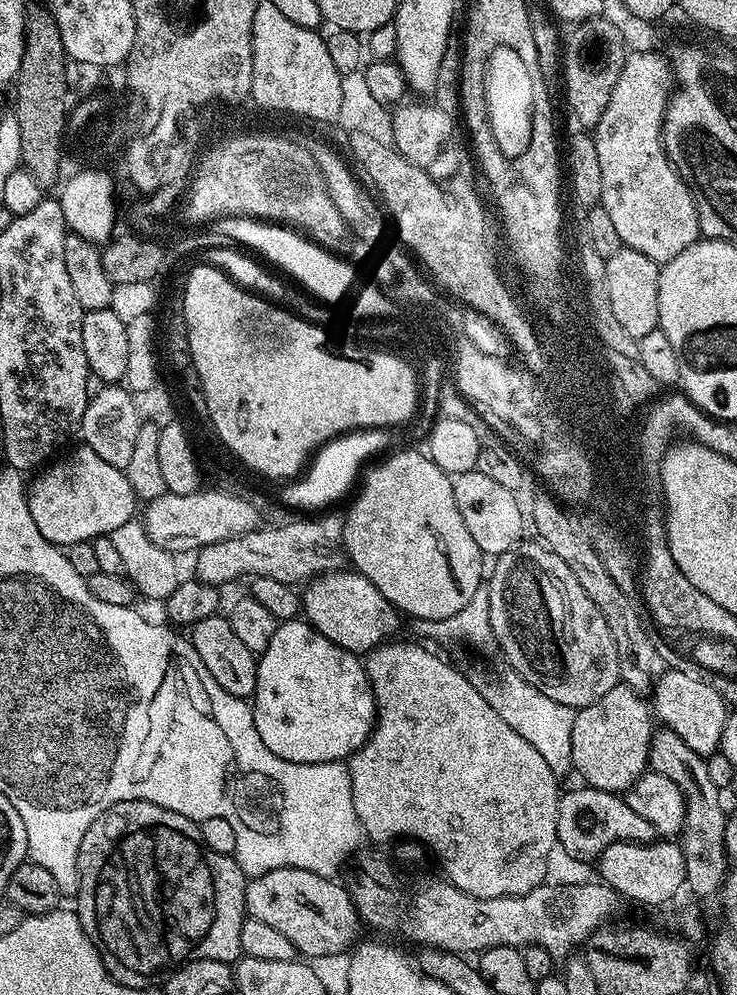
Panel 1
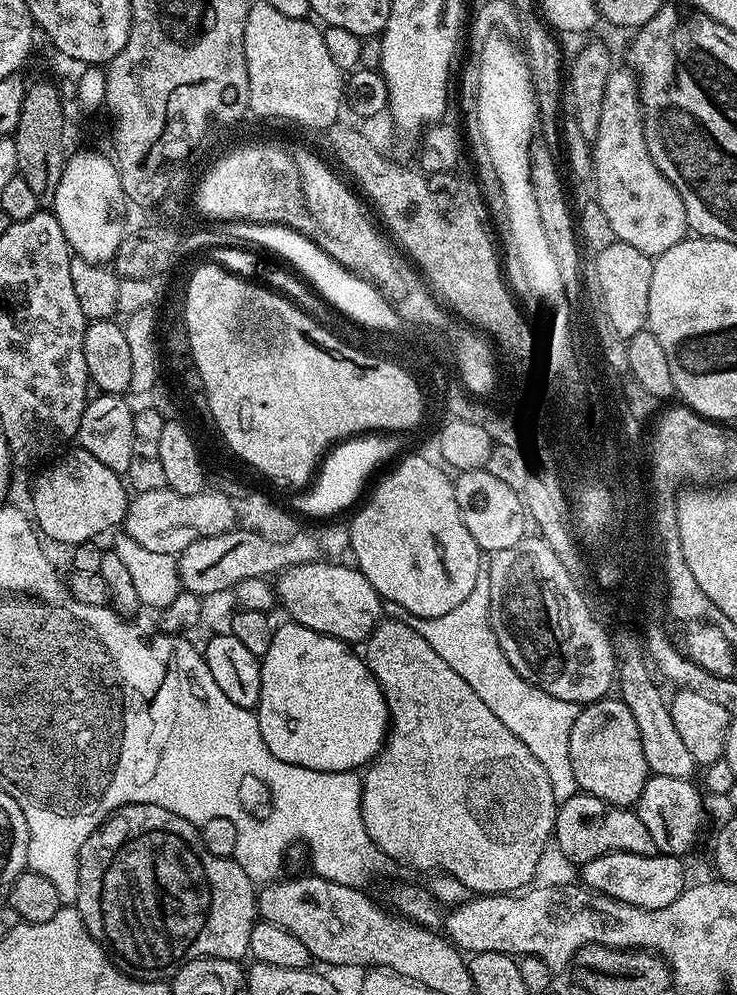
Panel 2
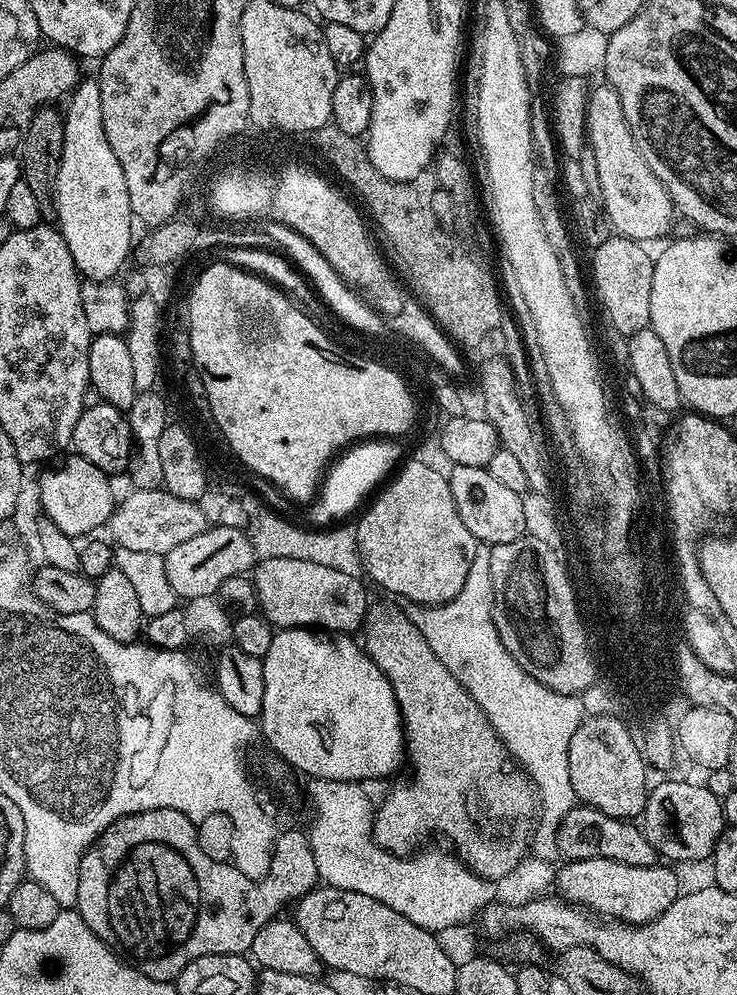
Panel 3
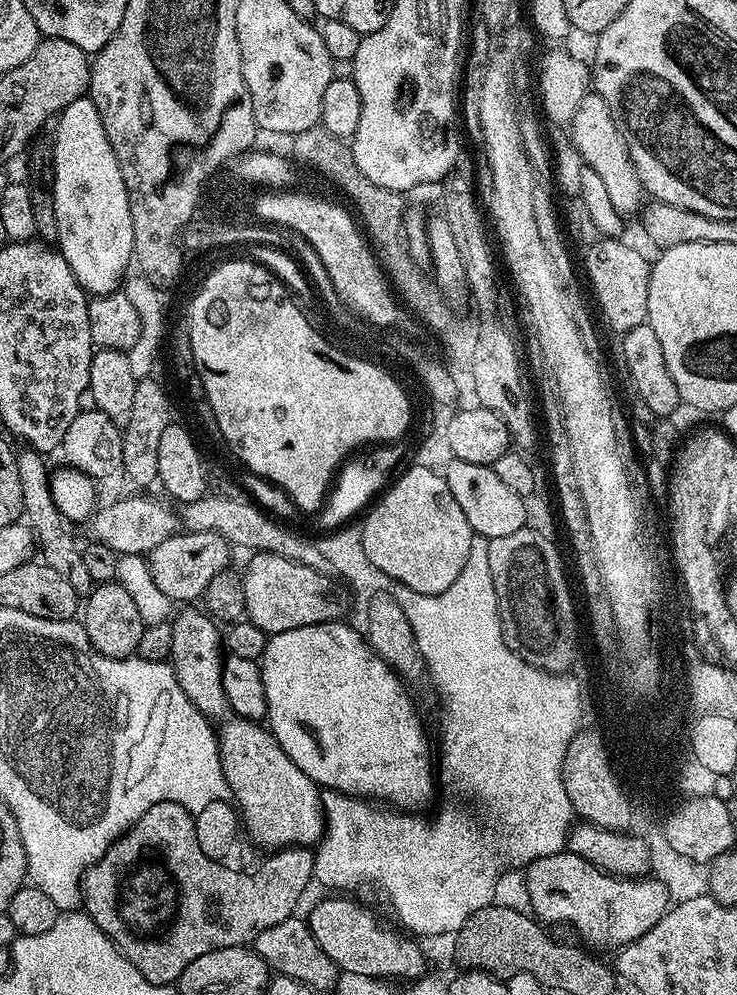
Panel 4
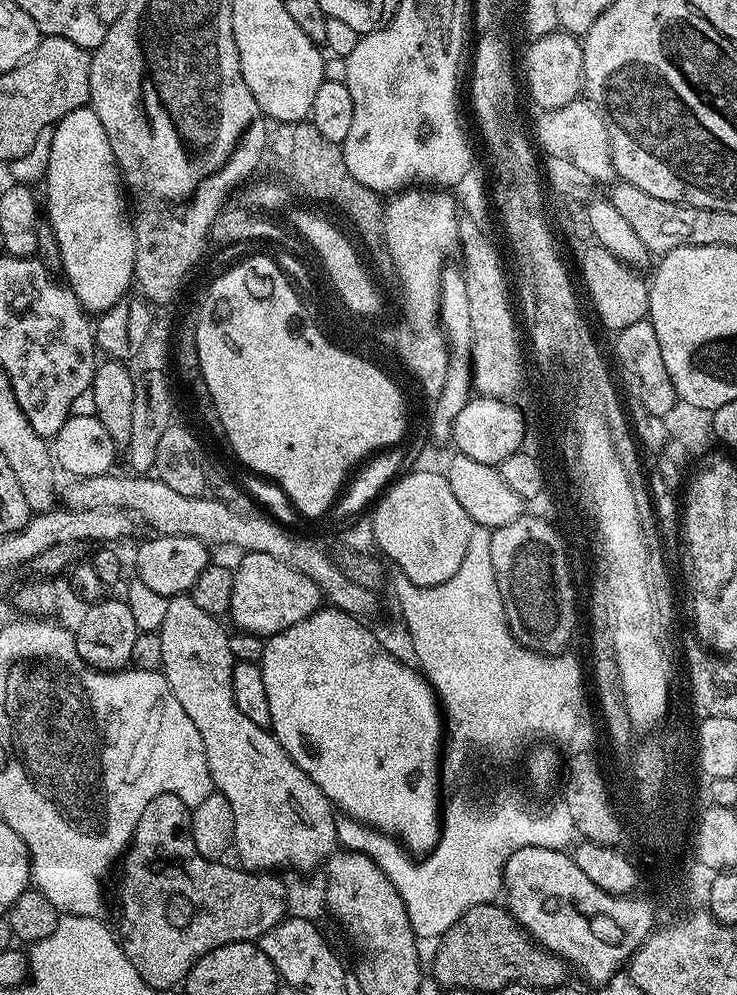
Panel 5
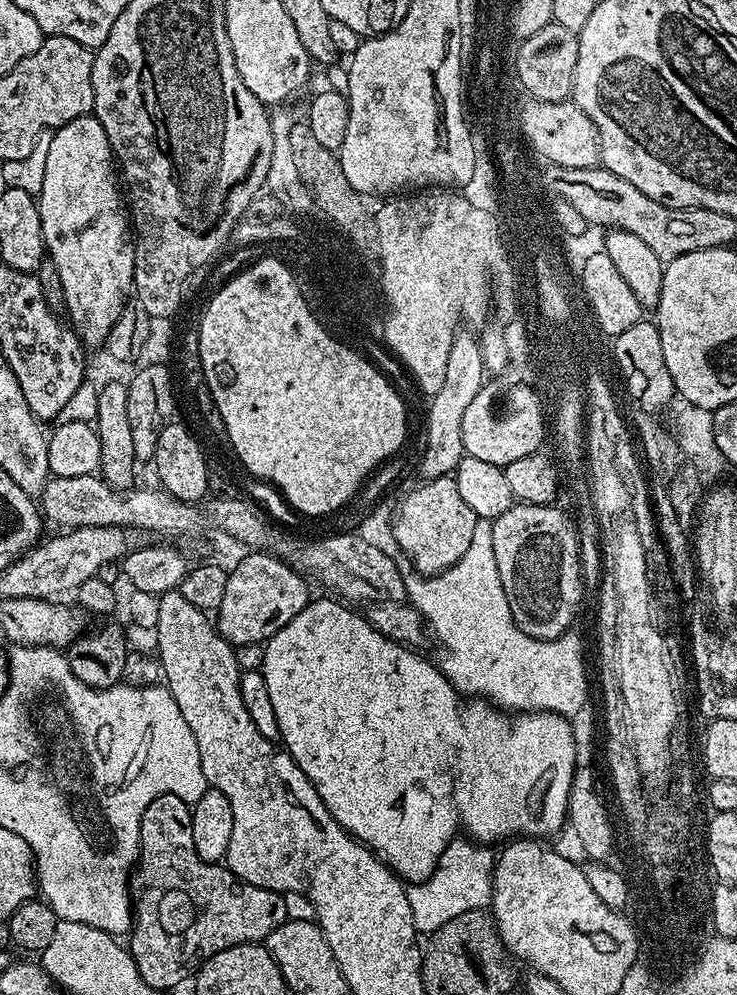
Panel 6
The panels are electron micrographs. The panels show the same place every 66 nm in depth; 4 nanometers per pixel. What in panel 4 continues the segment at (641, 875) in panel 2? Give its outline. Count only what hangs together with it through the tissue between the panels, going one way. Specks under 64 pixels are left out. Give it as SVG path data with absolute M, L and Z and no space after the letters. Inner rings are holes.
M567 850L533 860L527 865L526 877L531 915L549 925L573 924L585 940L583 943L593 944L588 945L593 949L619 950L642 938L670 907L667 888L662 882L653 878L626 880L612 876Z

